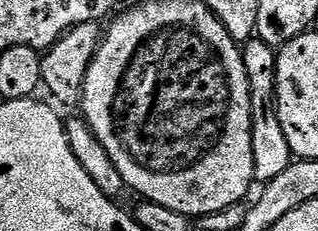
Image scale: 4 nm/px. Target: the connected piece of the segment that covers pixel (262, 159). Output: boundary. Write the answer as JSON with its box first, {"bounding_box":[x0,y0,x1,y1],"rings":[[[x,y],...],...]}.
{"bounding_box":[242,37,293,185],"rings":[[[257,37],[242,44],[245,73],[249,77],[249,97],[251,98],[251,136],[253,137],[253,173],[255,183],[262,185],[273,181],[280,173],[285,173],[293,162],[289,141],[285,141],[285,129],[281,129],[281,117],[275,104],[275,86],[277,85],[277,51],[265,45]]]}

